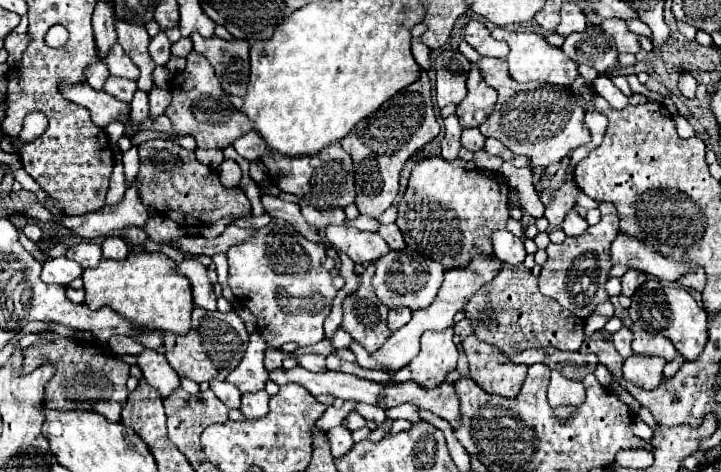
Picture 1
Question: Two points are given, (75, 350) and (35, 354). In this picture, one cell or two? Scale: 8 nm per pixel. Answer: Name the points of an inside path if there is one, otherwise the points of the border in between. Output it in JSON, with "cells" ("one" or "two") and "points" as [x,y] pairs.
{"cells":"one","points":[[54,348]]}

